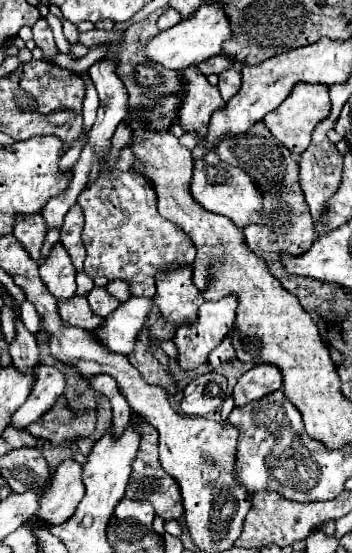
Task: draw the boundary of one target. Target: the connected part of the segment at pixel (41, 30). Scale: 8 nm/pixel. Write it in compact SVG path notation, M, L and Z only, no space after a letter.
M44 17L36 21L36 25L32 27L32 33L34 33L36 47L42 49L42 53L44 53L44 61L54 63L54 57L58 55L58 47L56 47L56 43L54 43L54 37L52 37L50 25L46 23Z

